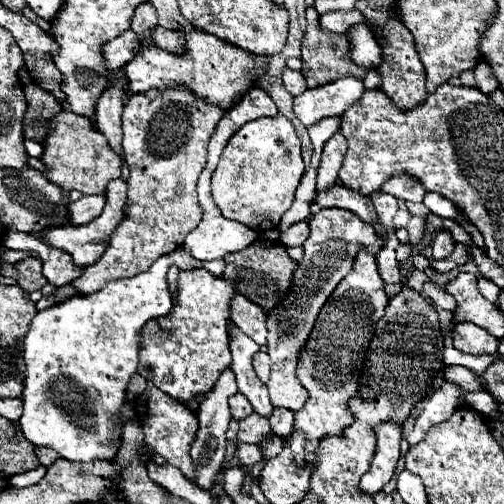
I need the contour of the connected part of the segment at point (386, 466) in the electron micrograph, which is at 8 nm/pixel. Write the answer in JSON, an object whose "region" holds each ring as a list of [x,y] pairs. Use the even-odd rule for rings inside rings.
{"region":[[[387,421],[373,427],[377,437],[375,455],[371,461],[371,469],[361,477],[359,491],[375,495],[381,491],[393,477],[397,459],[399,459],[399,443],[401,443],[401,425]]]}

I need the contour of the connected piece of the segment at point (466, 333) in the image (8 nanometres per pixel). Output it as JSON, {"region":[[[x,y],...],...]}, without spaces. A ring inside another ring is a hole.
{"region":[[[461,323],[457,331],[453,331],[455,349],[471,355],[495,355],[497,353],[497,337],[489,335],[485,329],[473,323]]]}

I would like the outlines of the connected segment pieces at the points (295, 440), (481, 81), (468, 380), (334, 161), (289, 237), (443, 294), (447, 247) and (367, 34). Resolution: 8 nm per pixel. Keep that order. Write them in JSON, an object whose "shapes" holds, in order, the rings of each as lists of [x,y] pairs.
{"shapes":[[[[293,433],[285,439],[285,443],[291,447],[291,451],[295,453],[295,461],[299,465],[303,465],[303,441],[305,441],[305,435],[299,435],[299,433]]],[[[481,61],[477,67],[475,67],[475,79],[477,79],[477,89],[485,95],[491,95],[495,89],[499,89],[499,81],[495,79],[493,71],[491,71],[491,65]]],[[[459,365],[447,367],[447,369],[443,371],[443,377],[445,377],[447,381],[457,383],[457,385],[463,387],[465,391],[479,391],[479,389],[481,389],[481,385],[473,379],[473,373],[471,373],[469,369],[465,369],[465,367],[459,367]]],[[[337,131],[337,135],[333,135],[333,139],[329,139],[329,143],[325,143],[325,147],[323,147],[319,177],[317,177],[317,189],[319,191],[325,187],[331,187],[335,183],[345,151],[347,151],[347,141],[345,141],[343,133]]],[[[299,221],[297,225],[293,225],[285,233],[281,233],[279,241],[285,247],[299,247],[299,245],[303,245],[307,241],[307,237],[309,237],[309,223],[307,221]]],[[[427,281],[427,283],[423,285],[423,291],[425,291],[425,295],[433,301],[435,307],[445,309],[445,311],[453,311],[453,309],[455,309],[455,299],[453,299],[445,289],[437,287],[433,281]]],[[[443,229],[443,231],[437,233],[437,237],[435,237],[431,247],[433,247],[432,261],[438,261],[443,259],[443,257],[447,257],[447,251],[453,251],[455,241],[453,241],[451,233],[447,229]]],[[[357,23],[347,31],[347,43],[349,43],[349,57],[355,65],[375,69],[381,63],[377,41],[365,23]]]]}

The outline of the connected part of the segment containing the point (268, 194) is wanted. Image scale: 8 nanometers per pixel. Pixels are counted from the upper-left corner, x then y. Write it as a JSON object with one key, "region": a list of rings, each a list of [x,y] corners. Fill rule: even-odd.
{"region":[[[277,113],[275,117],[263,117],[257,121],[245,123],[227,143],[223,149],[221,161],[211,177],[211,191],[217,207],[221,209],[223,217],[239,221],[247,227],[251,227],[257,233],[263,233],[267,229],[275,229],[283,217],[283,213],[291,207],[295,189],[301,181],[301,175],[305,171],[303,159],[301,159],[301,139],[295,133],[293,123]]]}

